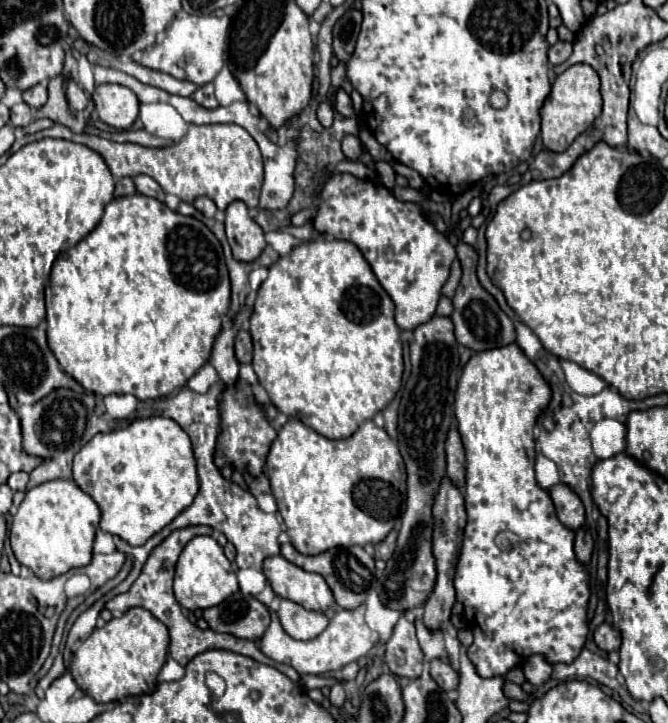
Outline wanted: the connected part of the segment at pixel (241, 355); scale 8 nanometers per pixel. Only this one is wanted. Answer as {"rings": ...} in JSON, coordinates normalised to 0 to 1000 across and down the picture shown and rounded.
{"rings":[[[359,455],[353,461],[353,497],[356,497],[356,502],[377,499],[377,469],[374,469],[374,461],[365,455]]]}

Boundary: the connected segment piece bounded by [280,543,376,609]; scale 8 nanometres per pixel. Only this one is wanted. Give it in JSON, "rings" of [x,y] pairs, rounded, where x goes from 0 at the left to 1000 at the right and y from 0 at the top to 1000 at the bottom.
{"rings":[[[425,751],[419,757],[419,768],[428,770],[431,776],[437,776],[440,781],[458,787],[458,790],[470,790],[470,793],[479,793],[491,812],[497,815],[497,823],[500,823],[500,831],[509,842],[533,842],[539,840],[557,809],[563,806],[563,784],[560,784],[560,770],[554,770],[539,754],[527,754],[527,757],[518,757],[518,759],[494,759],[494,762],[485,762],[485,765],[476,765],[476,768],[452,768],[440,759],[437,751]]]}

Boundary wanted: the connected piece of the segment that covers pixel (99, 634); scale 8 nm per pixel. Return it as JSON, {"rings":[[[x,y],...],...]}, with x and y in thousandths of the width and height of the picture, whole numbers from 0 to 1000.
{"rings":[[[213,840],[192,842],[183,853],[165,856],[111,903],[105,931],[117,950],[138,961],[144,972],[168,972],[186,961],[225,961],[234,953],[237,931],[251,906],[251,870],[225,845]]]}

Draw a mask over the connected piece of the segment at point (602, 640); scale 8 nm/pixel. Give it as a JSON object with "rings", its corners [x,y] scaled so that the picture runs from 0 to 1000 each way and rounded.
{"rings":[[[901,862],[892,873],[889,873],[889,887],[901,900],[922,900],[931,889],[931,881],[925,876],[925,870],[919,870],[913,862]]]}

